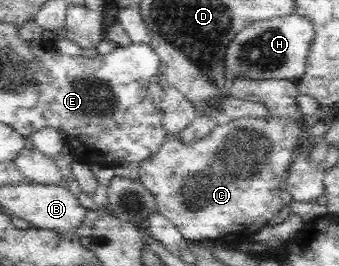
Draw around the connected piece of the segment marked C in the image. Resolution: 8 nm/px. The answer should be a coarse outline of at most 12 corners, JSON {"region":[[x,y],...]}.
{"region":[[305,123],[167,135],[138,179],[186,240],[233,239],[287,204]]}

